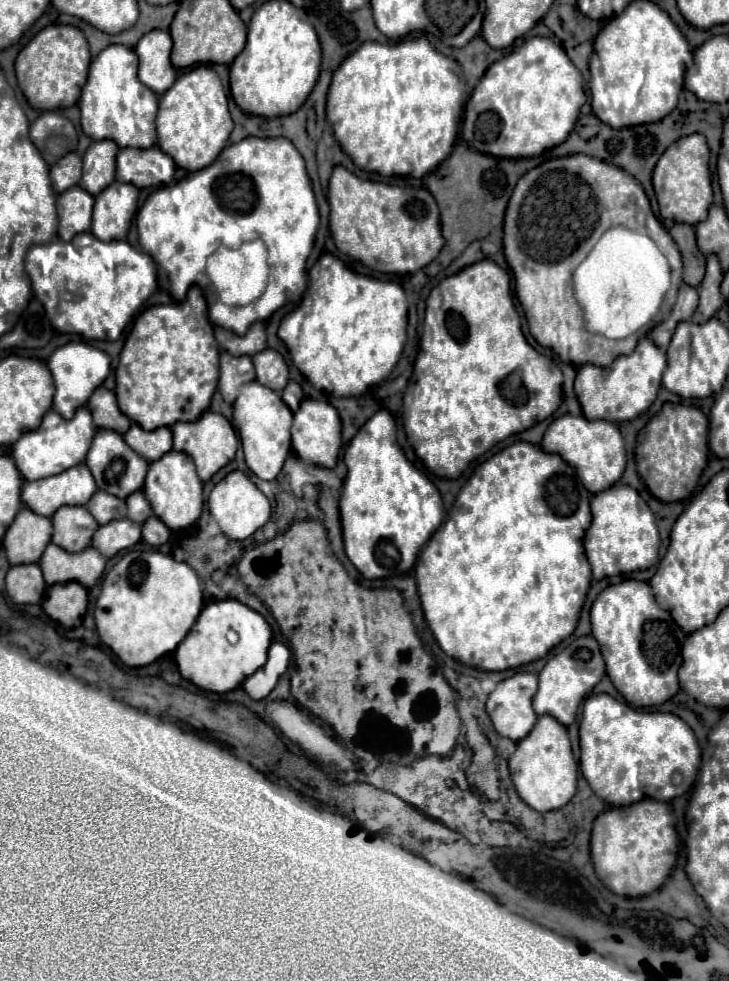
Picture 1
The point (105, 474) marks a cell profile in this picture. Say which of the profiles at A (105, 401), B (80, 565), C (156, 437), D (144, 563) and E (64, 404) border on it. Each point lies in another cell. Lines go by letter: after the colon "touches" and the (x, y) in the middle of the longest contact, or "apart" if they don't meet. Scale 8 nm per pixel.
A: touches (111, 430)
B: apart
C: touches (134, 450)
D: apart
E: apart

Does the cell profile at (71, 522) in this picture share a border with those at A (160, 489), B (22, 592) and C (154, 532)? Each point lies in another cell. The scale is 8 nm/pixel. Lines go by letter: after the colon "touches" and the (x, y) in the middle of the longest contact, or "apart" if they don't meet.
A: apart
B: apart
C: apart

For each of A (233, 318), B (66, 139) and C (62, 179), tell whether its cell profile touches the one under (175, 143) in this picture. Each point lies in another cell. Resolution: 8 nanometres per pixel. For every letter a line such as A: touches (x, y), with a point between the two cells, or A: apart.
A: touches (211, 163)
B: apart
C: apart

